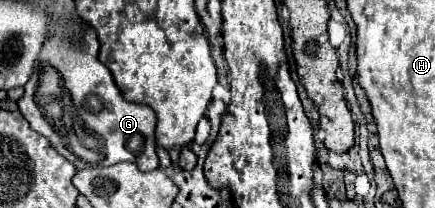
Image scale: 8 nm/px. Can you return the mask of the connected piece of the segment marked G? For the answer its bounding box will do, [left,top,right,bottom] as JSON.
[17,26,159,172]

